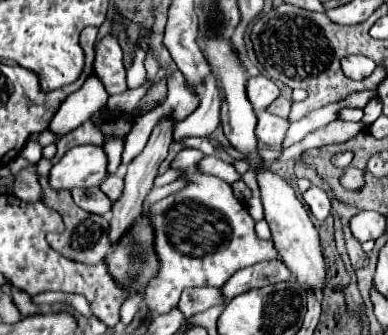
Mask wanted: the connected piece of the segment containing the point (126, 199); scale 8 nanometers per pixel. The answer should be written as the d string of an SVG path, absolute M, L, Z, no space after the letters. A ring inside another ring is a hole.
M162 121L160 125L154 127L152 135L150 135L150 141L148 145L144 147L144 151L128 165L128 171L126 171L126 187L124 187L124 193L118 201L114 201L112 205L112 219L110 219L110 239L112 241L118 241L118 237L134 223L136 215L140 215L142 211L142 203L146 199L146 195L152 191L152 185L154 185L154 179L158 175L158 167L160 163L166 159L168 155L168 147L172 143L172 121Z

